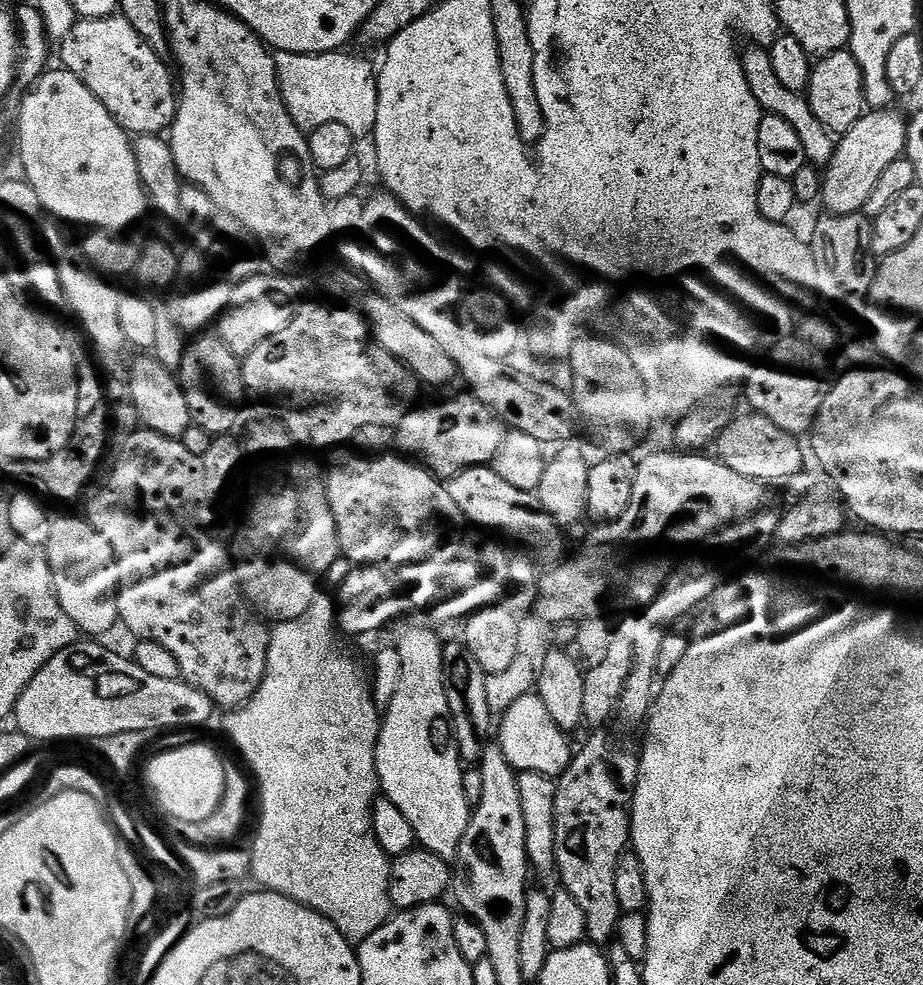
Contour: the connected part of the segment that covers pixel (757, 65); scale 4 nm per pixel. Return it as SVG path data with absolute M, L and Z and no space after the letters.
M764 46L751 47L740 52L740 61L742 70L746 74L746 83L750 86L750 94L754 94L761 113L786 118L786 122L790 122L790 126L794 126L799 140L802 141L802 150L806 150L808 163L826 166L836 149L833 133L829 132L826 126L822 126L822 122L818 122L818 118L814 118L814 110L810 110L810 102L805 93L795 92L787 86L782 86L780 79L774 75L774 65L770 63L768 48Z

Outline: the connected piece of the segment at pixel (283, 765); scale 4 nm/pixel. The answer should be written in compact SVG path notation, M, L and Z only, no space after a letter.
M317 590L314 594L314 598L310 602L310 606L306 606L306 614L302 614L298 618L293 620L281 620L275 625L268 633L268 657L266 658L266 674L262 678L262 686L258 686L258 690L253 694L253 696L248 700L248 703L244 705L243 708L239 710L232 710L227 713L228 716L224 720L224 728L228 731L228 736L230 739L236 743L236 748L238 751L244 755L244 760L246 763L252 767L251 775L254 777L256 775L256 780L260 783L260 829L256 832L256 841L250 845L250 851L252 854L252 870L250 873L251 879L256 879L261 889L267 890L269 892L277 892L283 896L289 896L291 900L296 900L300 904L306 905L308 908L313 908L315 912L321 912L335 928L340 931L349 942L359 942L370 938L370 934L374 934L374 930L378 930L378 926L382 926L386 923L389 918L393 915L394 909L392 907L392 899L388 893L388 887L390 886L390 870L392 865L390 863L390 857L382 850L382 846L378 846L378 838L375 834L372 833L372 805L376 803L378 799L378 789L380 787L380 779L376 773L376 743L380 737L380 725L382 723L382 712L381 709L377 708L372 702L372 689L370 687L369 677L366 675L365 669L364 672L347 656L346 653L340 649L340 644L336 641L336 636L338 637L337 629L334 627L336 624L336 601L331 595L328 596L324 593L324 590Z

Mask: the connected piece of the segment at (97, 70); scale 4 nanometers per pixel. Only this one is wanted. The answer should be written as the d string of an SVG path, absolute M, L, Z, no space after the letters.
M113 14L106 18L83 18L77 19L70 34L59 41L60 60L63 71L74 74L84 83L87 88L110 110L110 114L122 126L125 132L133 137L155 136L164 134L171 129L176 121L176 105L178 103L178 84L168 73L165 57L159 56L156 51L148 45L147 39L134 30L131 19L127 15Z

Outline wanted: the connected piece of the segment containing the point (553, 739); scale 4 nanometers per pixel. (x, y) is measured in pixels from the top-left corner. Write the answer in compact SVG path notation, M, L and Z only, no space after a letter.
M529 694L518 698L516 702L498 720L500 740L498 747L517 773L537 772L543 776L558 778L568 769L574 755L574 744L571 744L569 733L562 729L550 718L546 706L542 706L542 698Z

